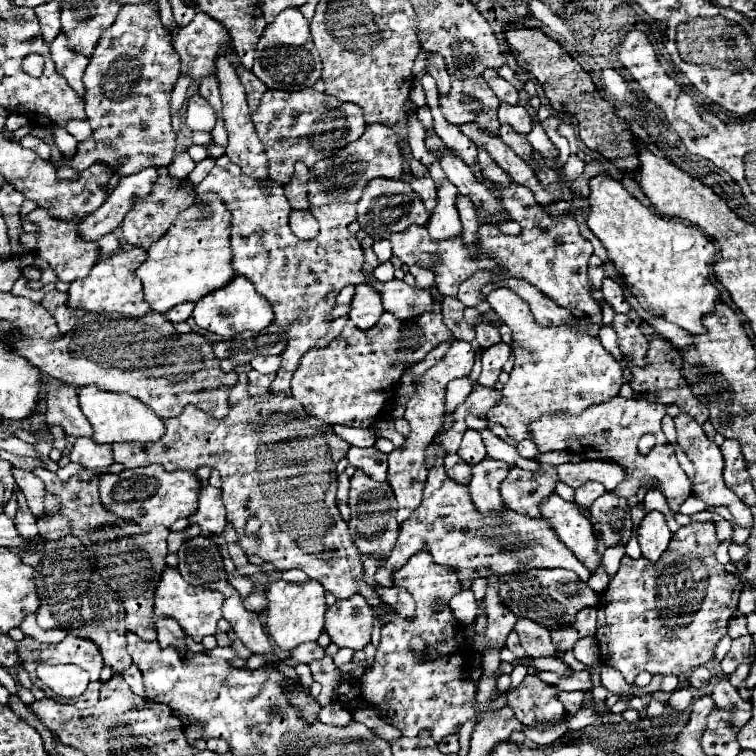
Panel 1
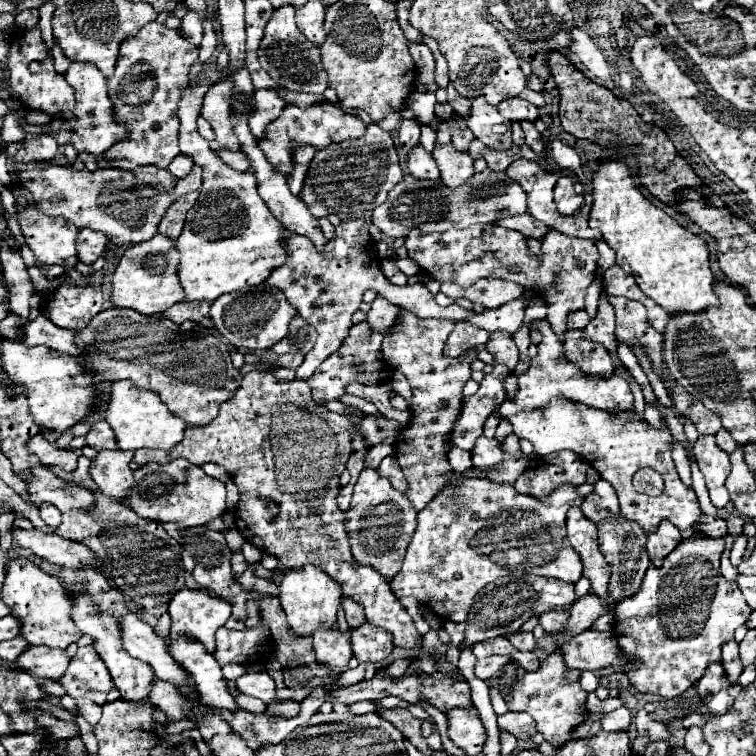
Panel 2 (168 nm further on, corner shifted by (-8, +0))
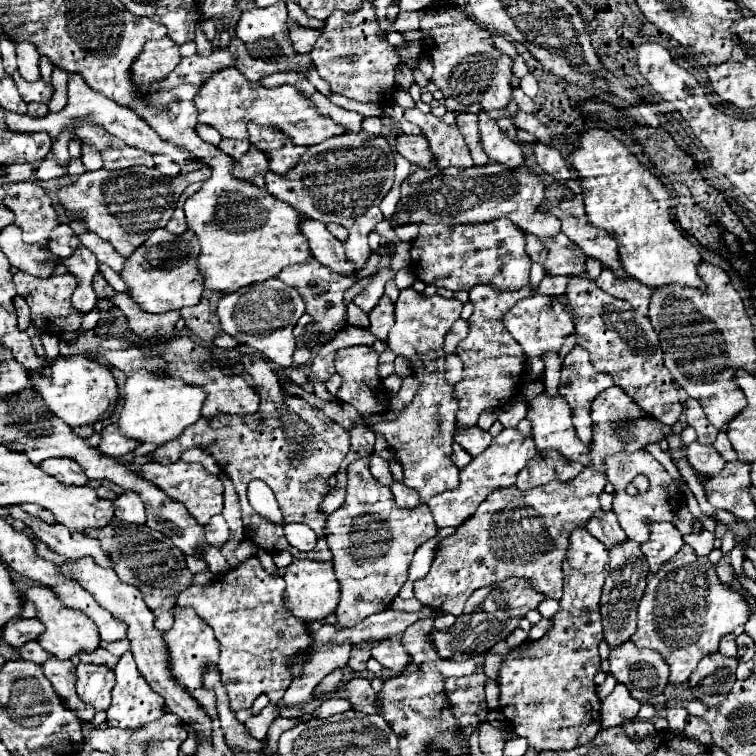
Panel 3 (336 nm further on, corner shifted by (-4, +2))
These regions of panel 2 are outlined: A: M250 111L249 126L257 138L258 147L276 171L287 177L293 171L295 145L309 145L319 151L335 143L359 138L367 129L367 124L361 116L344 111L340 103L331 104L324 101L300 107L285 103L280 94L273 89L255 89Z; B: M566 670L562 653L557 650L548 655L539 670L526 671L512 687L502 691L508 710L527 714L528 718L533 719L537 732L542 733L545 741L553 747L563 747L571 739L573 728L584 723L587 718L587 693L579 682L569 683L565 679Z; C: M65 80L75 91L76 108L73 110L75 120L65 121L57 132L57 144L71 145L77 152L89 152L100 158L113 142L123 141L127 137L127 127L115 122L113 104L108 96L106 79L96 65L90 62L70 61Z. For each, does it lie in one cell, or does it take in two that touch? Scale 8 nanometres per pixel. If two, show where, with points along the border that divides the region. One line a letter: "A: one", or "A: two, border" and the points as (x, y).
A: two, border (285, 103), (279, 115), (266, 126), (262, 137), (257, 139)
B: one
C: one

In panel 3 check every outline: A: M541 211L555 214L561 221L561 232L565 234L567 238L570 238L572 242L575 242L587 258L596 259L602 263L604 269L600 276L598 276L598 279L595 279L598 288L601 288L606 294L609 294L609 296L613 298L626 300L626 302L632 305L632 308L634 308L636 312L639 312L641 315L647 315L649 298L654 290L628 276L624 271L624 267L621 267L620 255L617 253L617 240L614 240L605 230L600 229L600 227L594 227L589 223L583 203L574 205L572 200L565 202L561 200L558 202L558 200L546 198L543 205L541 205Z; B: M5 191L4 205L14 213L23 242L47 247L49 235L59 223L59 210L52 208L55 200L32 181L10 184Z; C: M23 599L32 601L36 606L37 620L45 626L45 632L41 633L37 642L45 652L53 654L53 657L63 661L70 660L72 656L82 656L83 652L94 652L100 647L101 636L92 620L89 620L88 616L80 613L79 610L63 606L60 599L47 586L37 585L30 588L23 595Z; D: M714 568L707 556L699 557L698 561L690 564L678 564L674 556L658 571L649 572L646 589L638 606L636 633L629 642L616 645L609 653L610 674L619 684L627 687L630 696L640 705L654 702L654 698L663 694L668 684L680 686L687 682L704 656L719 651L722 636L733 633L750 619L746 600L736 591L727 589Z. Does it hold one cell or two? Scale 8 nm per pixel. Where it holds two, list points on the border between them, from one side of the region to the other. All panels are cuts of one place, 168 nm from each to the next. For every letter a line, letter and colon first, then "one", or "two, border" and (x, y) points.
A: two, border (604, 268), (608, 267), (618, 277), (629, 278)
B: one
C: one
D: two, border (630, 641), (638, 647), (654, 649), (663, 658), (670, 670), (669, 683)

